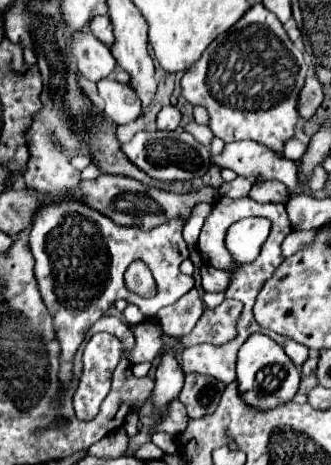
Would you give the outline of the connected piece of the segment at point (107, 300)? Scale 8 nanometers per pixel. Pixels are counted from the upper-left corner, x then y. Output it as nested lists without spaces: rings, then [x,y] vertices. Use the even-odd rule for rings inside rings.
[[[39,112],[33,114],[33,120],[25,130],[25,138],[29,148],[29,166],[23,174],[25,186],[41,196],[51,196],[49,204],[37,208],[33,214],[29,248],[35,256],[35,276],[43,302],[55,320],[57,338],[61,342],[61,380],[69,382],[71,360],[83,342],[85,332],[119,298],[139,306],[147,312],[147,317],[154,317],[157,310],[173,304],[193,286],[193,278],[181,274],[179,270],[183,258],[189,256],[187,244],[181,236],[189,218],[177,216],[177,220],[169,220],[151,230],[143,230],[141,226],[119,226],[71,194],[81,182],[81,172],[55,144],[55,134],[41,122]],[[137,258],[151,268],[157,282],[157,296],[153,298],[131,294],[123,284],[125,268]]]

